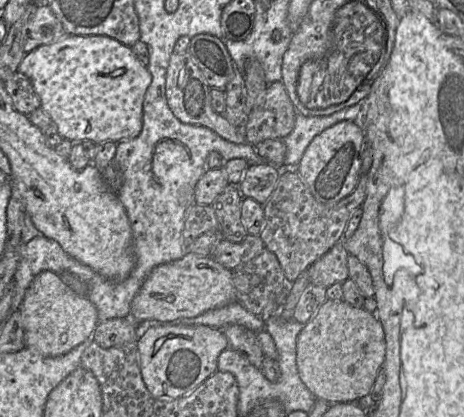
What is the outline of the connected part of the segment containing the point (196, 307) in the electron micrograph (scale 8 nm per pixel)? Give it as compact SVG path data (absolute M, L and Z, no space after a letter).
M185 253L181 259L161 264L152 270L131 303L129 317L135 323L167 323L178 318L197 317L231 302L237 302L232 271L210 256Z

